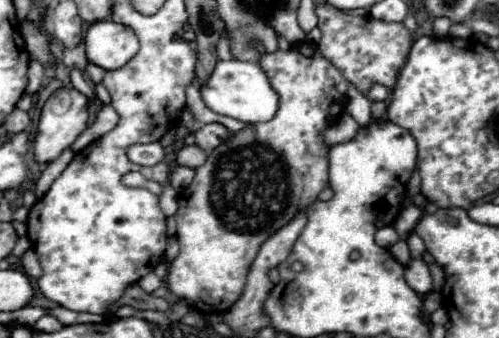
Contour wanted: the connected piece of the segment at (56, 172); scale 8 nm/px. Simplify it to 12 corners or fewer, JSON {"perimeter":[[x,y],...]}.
{"perimeter":[[71,149],[63,151],[47,165],[37,181],[39,199],[49,191],[51,183],[71,163]]}

